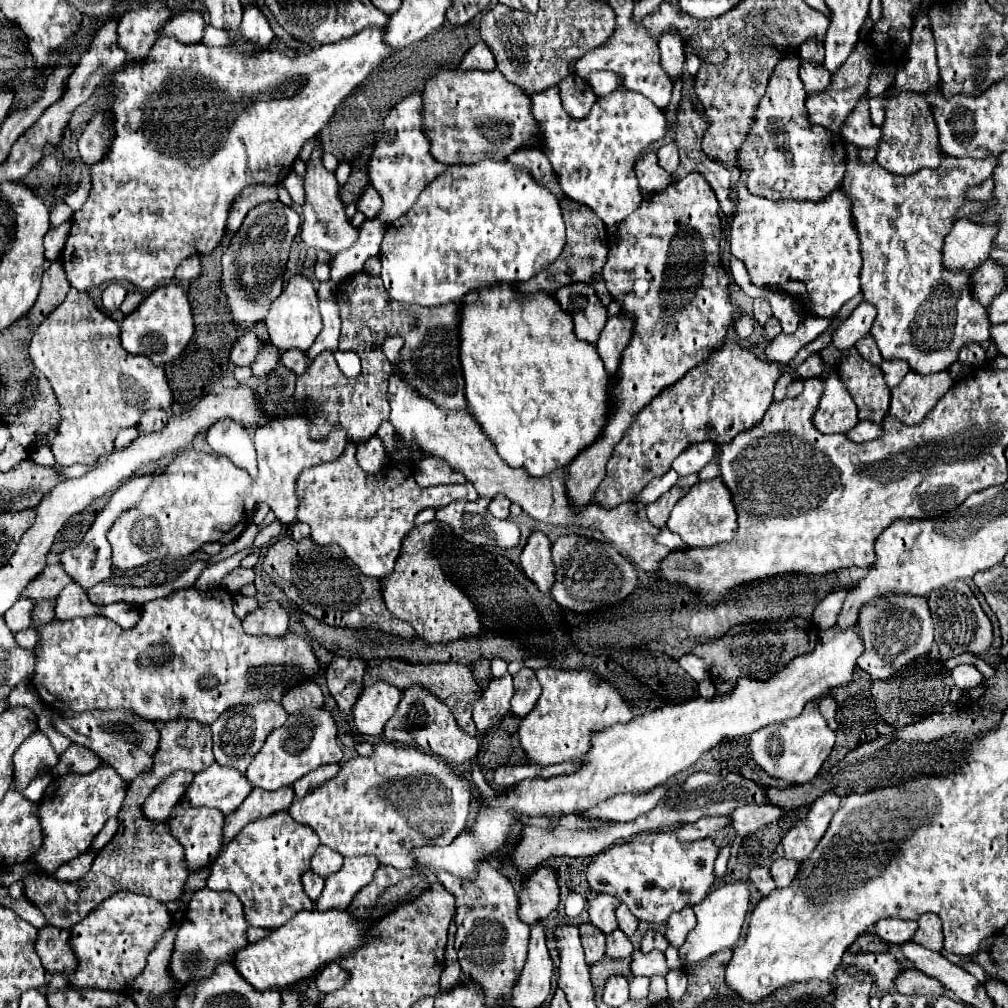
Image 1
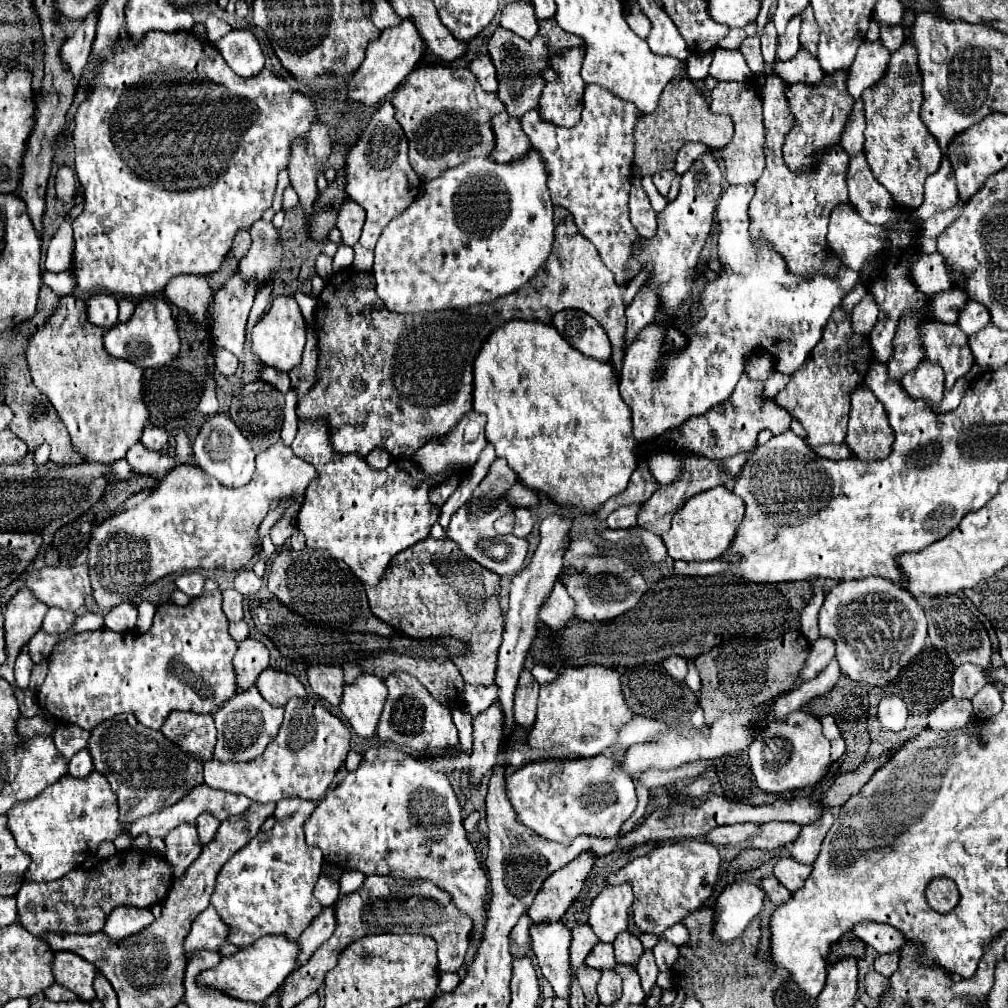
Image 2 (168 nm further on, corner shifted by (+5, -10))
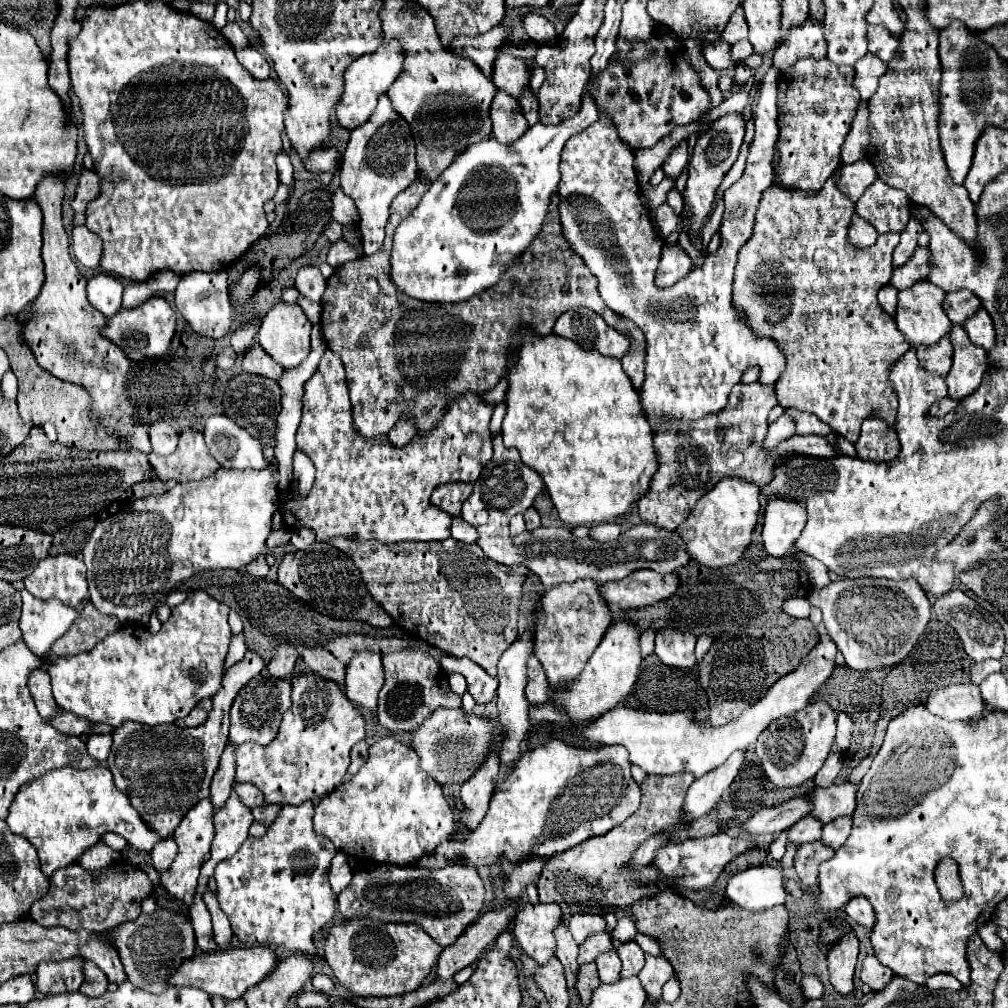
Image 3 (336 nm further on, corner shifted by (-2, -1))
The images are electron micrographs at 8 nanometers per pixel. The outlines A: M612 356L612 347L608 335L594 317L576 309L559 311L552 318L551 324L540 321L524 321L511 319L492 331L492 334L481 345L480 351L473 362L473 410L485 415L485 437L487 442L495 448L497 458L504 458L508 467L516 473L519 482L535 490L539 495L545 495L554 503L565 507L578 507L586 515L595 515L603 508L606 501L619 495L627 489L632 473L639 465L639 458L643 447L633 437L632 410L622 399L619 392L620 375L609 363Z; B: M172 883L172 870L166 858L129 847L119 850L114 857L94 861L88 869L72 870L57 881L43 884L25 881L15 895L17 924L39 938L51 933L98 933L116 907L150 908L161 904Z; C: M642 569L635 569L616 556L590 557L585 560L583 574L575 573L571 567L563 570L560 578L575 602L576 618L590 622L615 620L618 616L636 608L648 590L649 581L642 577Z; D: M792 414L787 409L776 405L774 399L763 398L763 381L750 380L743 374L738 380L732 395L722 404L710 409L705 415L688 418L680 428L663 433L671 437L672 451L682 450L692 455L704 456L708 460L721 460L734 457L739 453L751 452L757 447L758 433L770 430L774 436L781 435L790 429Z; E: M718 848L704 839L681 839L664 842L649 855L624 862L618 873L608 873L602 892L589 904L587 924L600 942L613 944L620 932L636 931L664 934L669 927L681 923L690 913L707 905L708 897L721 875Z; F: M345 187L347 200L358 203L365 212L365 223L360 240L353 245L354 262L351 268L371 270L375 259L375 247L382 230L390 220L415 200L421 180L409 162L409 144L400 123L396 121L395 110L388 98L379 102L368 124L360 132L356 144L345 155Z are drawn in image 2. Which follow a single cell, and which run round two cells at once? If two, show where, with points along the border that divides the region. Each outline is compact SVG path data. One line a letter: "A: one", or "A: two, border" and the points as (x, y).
A: two, border (551, 323), (570, 344), (585, 356), (608, 362)
B: one
C: one
D: one
E: two, border (606, 885), (627, 883), (631, 887), (633, 901), (630, 905), (630, 920), (633, 926)
F: one

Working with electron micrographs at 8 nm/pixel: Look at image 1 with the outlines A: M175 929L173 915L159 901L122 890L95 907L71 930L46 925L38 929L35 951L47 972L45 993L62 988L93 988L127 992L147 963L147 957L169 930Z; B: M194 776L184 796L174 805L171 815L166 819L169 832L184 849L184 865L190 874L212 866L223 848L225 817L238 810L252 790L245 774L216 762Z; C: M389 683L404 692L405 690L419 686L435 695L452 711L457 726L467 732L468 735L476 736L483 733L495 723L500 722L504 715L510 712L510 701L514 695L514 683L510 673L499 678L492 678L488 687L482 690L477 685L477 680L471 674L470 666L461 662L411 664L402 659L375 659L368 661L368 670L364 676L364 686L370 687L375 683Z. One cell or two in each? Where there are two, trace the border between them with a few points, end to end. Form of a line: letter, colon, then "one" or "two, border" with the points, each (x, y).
A: two, border (70, 930), (69, 947), (75, 956), (76, 966), (68, 973), (47, 974)
B: two, border (183, 797), (195, 806), (214, 807), (226, 815)
C: two, border (482, 690), (472, 708), (472, 720), (478, 732)

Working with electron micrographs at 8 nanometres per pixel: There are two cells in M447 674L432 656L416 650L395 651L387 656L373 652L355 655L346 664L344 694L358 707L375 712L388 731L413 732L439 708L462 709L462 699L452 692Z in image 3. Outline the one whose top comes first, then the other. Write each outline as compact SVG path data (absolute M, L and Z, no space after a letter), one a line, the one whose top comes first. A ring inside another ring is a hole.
M416 650L395 651L382 656L385 682L379 691L376 716L388 731L413 732L439 708L462 709L462 699L452 692L447 674L432 656Z
M361 652L350 660L350 664L346 664L344 694L358 709L376 713L379 691L383 688L384 682L380 654Z

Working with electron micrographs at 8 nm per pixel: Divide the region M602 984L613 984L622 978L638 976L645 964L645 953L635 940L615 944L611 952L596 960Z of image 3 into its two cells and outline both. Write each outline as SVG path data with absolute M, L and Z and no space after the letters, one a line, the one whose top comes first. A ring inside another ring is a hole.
M635 940L615 944L622 963L622 978L638 976L645 964L645 953Z
M616 949L599 955L596 964L602 984L613 984L622 979L622 963Z

